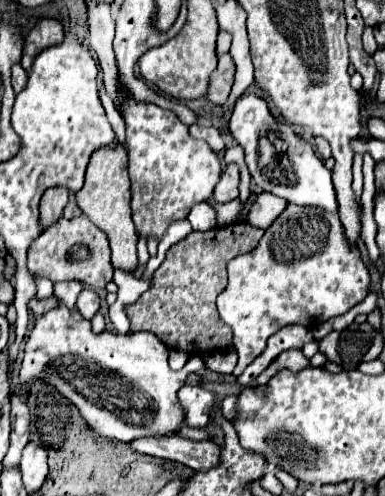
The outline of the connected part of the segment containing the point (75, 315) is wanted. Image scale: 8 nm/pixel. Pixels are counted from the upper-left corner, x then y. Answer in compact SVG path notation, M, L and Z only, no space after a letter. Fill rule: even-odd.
M60 303L56 309L44 313L30 331L24 363L20 369L20 381L28 383L32 379L46 379L78 407L90 429L120 443L130 443L140 437L162 437L180 433L186 411L180 405L176 393L180 391L180 387L184 387L190 373L196 373L201 370L201 366L205 366L201 365L201 360L201 356L194 355L182 371L172 371L168 367L168 347L164 347L164 343L160 343L160 339L156 339L154 335L118 335L108 331L96 335L90 329L90 321L84 319L80 311L70 311L68 307L64 307L64 303Z

